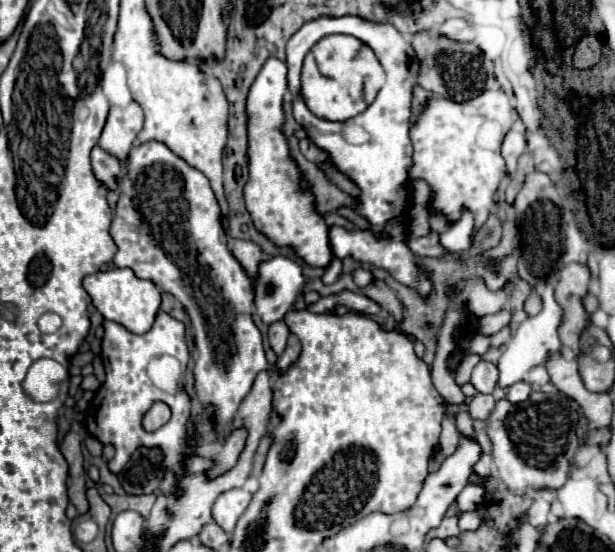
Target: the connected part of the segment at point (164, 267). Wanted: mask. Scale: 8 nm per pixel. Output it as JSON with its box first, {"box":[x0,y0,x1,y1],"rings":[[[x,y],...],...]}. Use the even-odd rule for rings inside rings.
{"box":[111,141,277,431],"rings":[[[159,141],[131,149],[127,173],[119,179],[119,187],[121,195],[111,225],[118,249],[113,263],[133,269],[141,279],[151,279],[189,309],[199,331],[195,333],[199,357],[193,367],[197,399],[203,411],[215,417],[217,429],[223,431],[233,421],[255,375],[277,369],[267,363],[259,329],[251,319],[251,279],[221,241],[219,203],[207,177]]]}

